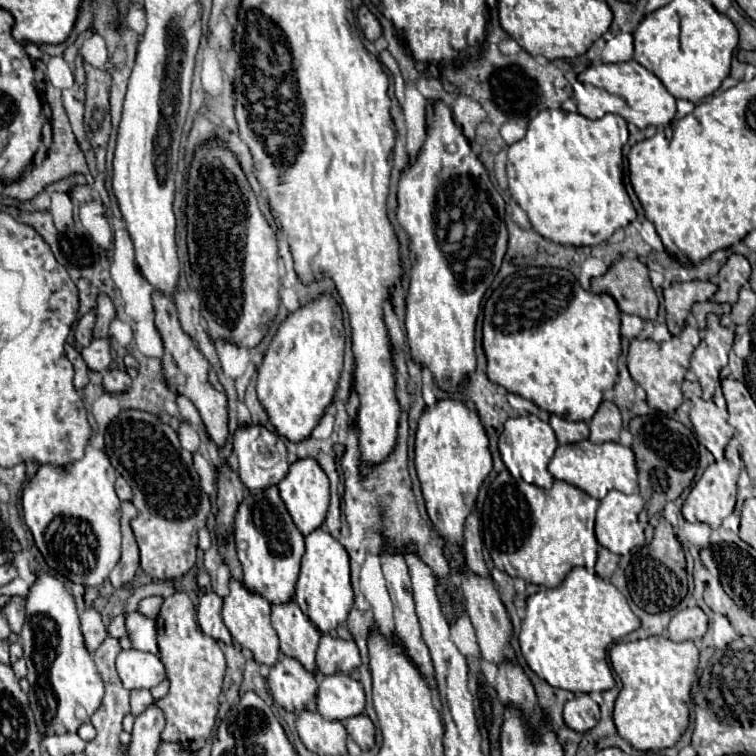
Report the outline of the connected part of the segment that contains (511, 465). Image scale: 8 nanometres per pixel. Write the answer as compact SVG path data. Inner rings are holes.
M533 414L507 420L505 430L499 436L500 456L513 478L525 480L525 482L535 484L535 486L545 488L545 490L549 490L553 486L553 476L549 474L547 464L553 458L555 448L557 448L557 438L555 438L553 428Z

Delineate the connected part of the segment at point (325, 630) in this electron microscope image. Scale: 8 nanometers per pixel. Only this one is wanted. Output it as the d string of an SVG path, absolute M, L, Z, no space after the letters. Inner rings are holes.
M323 528L305 536L305 556L301 560L301 572L297 580L295 600L303 614L313 622L321 634L331 634L343 624L353 608L353 590L349 582L349 556L345 548Z

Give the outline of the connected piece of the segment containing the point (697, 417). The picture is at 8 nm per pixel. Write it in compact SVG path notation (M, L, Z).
M685 380L683 392L685 392L685 400L691 402L689 416L693 420L695 436L697 436L699 444L703 444L715 456L715 460L721 460L723 450L735 432L727 423L727 410L717 407L711 400L703 400L697 382Z

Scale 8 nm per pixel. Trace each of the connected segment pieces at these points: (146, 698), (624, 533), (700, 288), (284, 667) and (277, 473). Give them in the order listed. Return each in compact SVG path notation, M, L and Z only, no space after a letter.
M131 690L131 714L141 714L147 706L153 704L153 696L149 690Z
M611 490L597 509L595 536L601 546L613 554L627 554L633 546L643 544L645 536L637 514L643 510L645 502L639 494L623 494Z
M691 280L691 282L679 282L671 284L663 290L665 294L665 310L667 310L667 326L671 334L679 334L687 314L691 312L691 306L695 302L705 302L717 292L717 286L711 282Z
M281 656L267 678L269 690L279 706L287 712L301 712L313 708L317 696L317 680L297 660Z
M239 426L239 430L235 432L233 450L239 458L239 478L251 494L259 494L269 486L279 484L289 472L287 448L283 440L277 434L265 430L263 426Z

